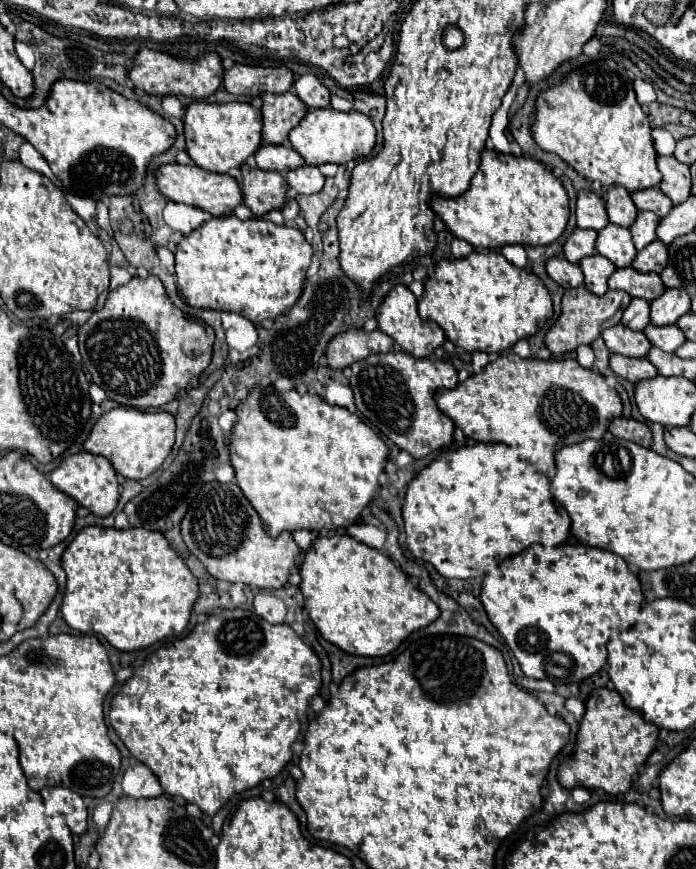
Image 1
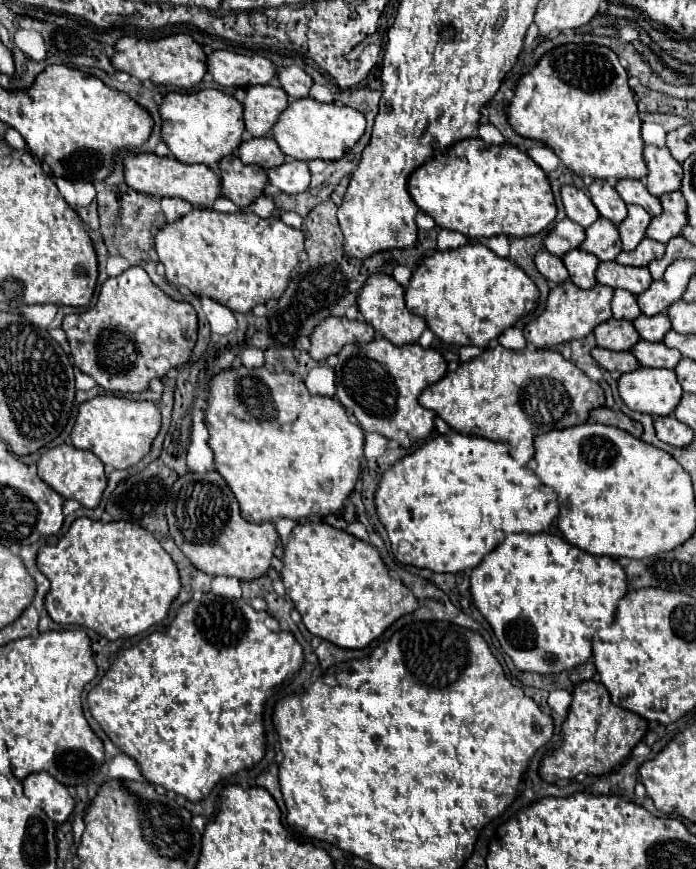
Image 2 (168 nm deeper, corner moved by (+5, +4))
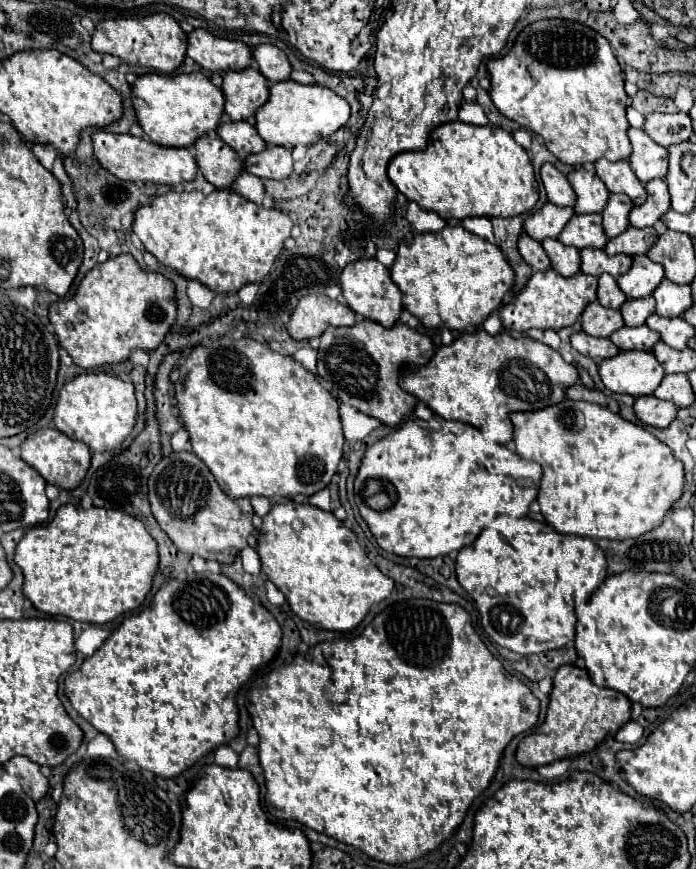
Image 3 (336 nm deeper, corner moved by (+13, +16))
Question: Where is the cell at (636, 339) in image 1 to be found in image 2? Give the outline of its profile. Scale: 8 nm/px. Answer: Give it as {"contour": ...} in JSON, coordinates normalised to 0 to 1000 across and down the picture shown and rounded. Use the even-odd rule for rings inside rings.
{"contour":[[[871,368],[862,375],[853,377],[853,387],[859,398],[874,400],[874,403],[885,403],[885,405],[897,405],[905,403],[917,391],[917,382],[908,375],[908,371],[902,368]]]}

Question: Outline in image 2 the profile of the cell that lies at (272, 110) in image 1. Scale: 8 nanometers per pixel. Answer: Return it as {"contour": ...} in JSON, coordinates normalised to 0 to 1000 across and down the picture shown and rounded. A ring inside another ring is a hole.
{"contour":[[[397,97],[359,99],[351,113],[351,143],[362,157],[385,157],[399,133],[411,127],[414,113]]]}

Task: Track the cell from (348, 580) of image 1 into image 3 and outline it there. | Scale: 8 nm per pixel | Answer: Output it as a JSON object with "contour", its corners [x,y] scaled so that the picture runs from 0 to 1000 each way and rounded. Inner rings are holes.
{"contour":[[[394,580],[376,596],[376,608],[371,614],[371,640],[376,647],[376,661],[411,686],[420,704],[434,713],[457,718],[468,725],[509,725],[523,713],[534,695],[552,690],[566,677],[566,667],[552,663],[514,628],[511,614],[500,610],[477,589],[466,589],[448,580]]]}

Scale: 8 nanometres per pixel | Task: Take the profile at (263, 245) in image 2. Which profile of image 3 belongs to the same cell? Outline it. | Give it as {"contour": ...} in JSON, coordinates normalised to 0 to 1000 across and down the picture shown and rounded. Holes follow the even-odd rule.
{"contour":[[[287,219],[239,221],[193,244],[190,267],[230,304],[250,308],[267,320],[296,327],[305,336],[342,336],[351,327],[374,327],[388,313],[420,267],[414,246],[356,232],[333,219],[307,219],[299,226]]]}

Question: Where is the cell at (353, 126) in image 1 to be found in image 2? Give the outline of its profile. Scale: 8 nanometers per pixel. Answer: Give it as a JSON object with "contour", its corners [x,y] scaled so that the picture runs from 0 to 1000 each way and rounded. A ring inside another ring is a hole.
{"contour":[[[434,113],[422,115],[411,129],[405,129],[402,138],[391,147],[394,161],[399,163],[402,173],[411,180],[420,180],[422,184],[486,184],[491,182],[523,154],[526,150],[526,136],[520,129],[500,124],[500,122],[486,122],[486,120],[463,120],[454,117],[451,113]]]}

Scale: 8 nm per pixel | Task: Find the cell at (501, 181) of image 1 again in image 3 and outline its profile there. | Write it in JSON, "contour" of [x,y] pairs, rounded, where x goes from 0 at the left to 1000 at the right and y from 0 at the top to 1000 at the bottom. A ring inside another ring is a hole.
{"contour":[[[661,138],[632,143],[624,152],[618,152],[618,166],[612,173],[601,175],[578,175],[569,177],[557,189],[557,205],[569,212],[569,216],[592,232],[598,232],[609,242],[621,242],[638,253],[672,251],[672,249],[744,249],[767,239],[773,232],[773,209],[767,203],[767,193],[759,175],[739,163],[736,154],[721,147],[681,145],[667,143]]]}

